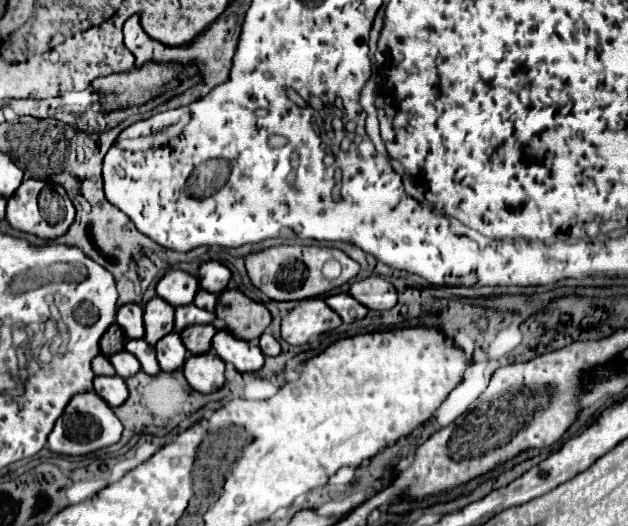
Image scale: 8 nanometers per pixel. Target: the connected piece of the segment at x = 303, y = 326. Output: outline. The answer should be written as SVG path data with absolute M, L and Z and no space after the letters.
M322 298L302 300L282 320L282 338L292 346L302 346L312 336L332 332L340 324L340 316Z

